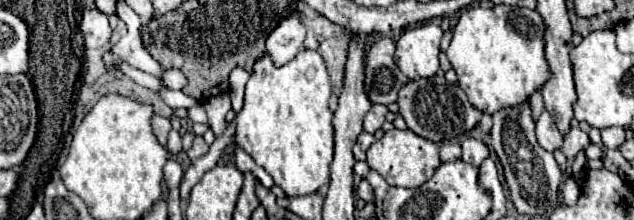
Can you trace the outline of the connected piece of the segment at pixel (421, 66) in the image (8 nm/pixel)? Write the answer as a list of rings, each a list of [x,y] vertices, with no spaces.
[[[425,23],[401,33],[395,51],[395,65],[409,77],[433,77],[439,71],[439,43],[443,29],[435,23]]]

